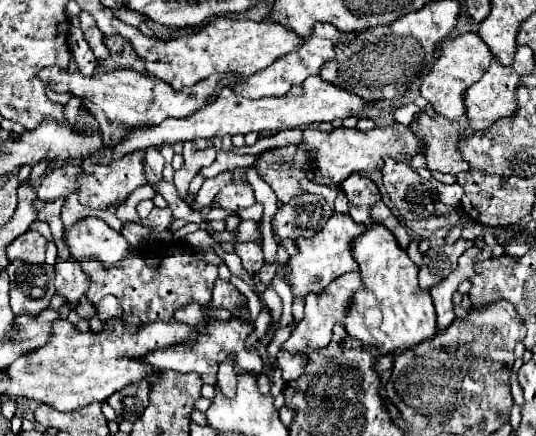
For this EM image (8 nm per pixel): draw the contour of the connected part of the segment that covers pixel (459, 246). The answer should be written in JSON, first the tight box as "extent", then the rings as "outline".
{"extent":[419,238,475,290],"outline":[[[459,238],[451,246],[441,246],[435,250],[429,250],[423,254],[423,266],[419,270],[419,286],[423,290],[429,290],[443,278],[447,278],[455,268],[461,254],[465,254],[469,248],[475,248],[475,240],[463,240]]]}

